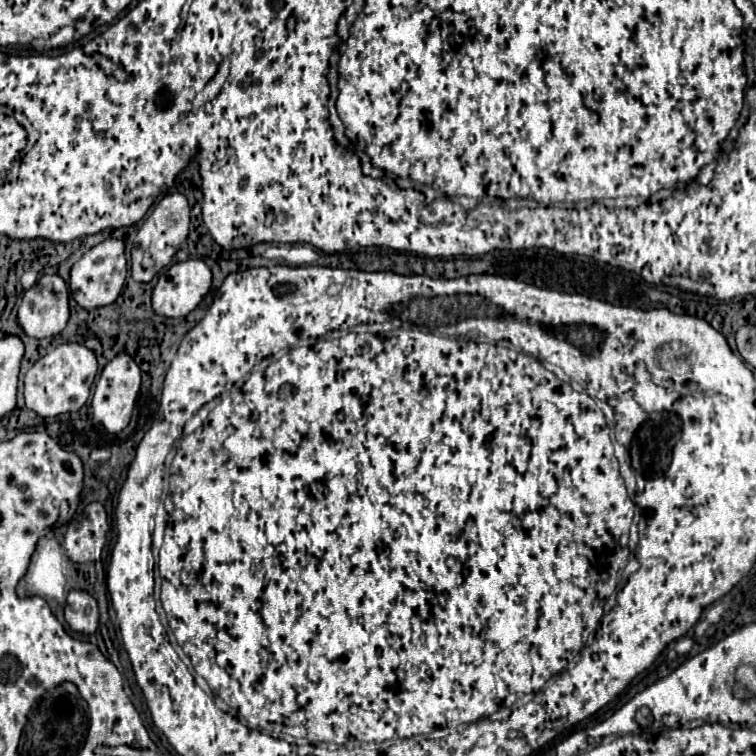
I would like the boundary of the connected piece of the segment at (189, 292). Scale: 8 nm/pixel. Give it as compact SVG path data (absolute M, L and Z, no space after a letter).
M200 259L170 265L152 291L152 307L164 317L186 317L210 291L212 273Z

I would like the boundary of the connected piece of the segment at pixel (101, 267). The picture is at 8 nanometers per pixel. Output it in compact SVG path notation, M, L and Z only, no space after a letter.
M106 239L104 243L86 251L84 257L72 265L72 269L70 269L70 295L84 309L104 307L104 305L110 305L116 301L116 297L122 291L124 279L126 279L124 243L120 239Z

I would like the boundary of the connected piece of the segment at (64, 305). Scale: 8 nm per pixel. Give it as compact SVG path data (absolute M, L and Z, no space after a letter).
M44 275L30 287L18 307L18 325L28 337L46 339L58 335L70 317L68 287L58 275Z

